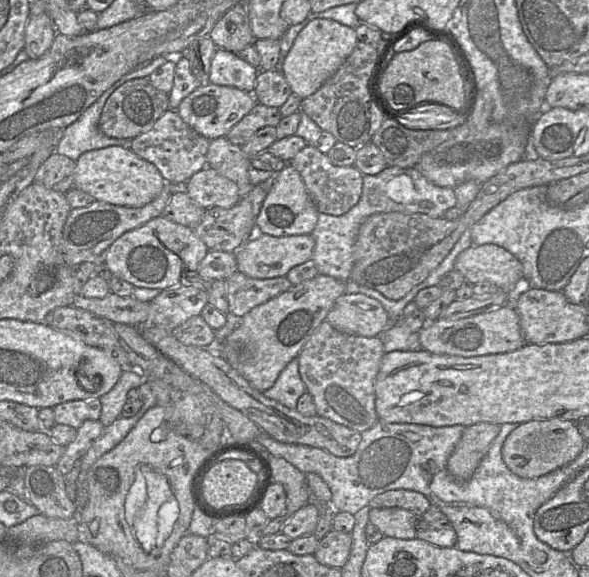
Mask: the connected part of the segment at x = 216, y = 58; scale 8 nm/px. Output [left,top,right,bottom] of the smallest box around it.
[208,48,259,94]

